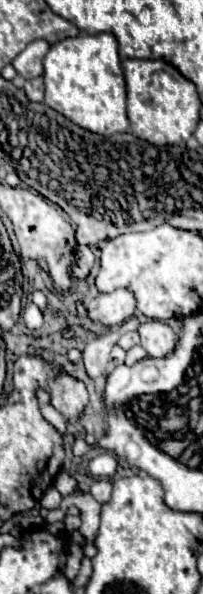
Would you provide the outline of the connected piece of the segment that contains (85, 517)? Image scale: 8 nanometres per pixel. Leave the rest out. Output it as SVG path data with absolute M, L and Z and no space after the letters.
M80 493L64 497L62 505L76 505L80 509L80 535L86 539L86 543L90 543L96 537L96 527L100 525L100 503L90 493Z

